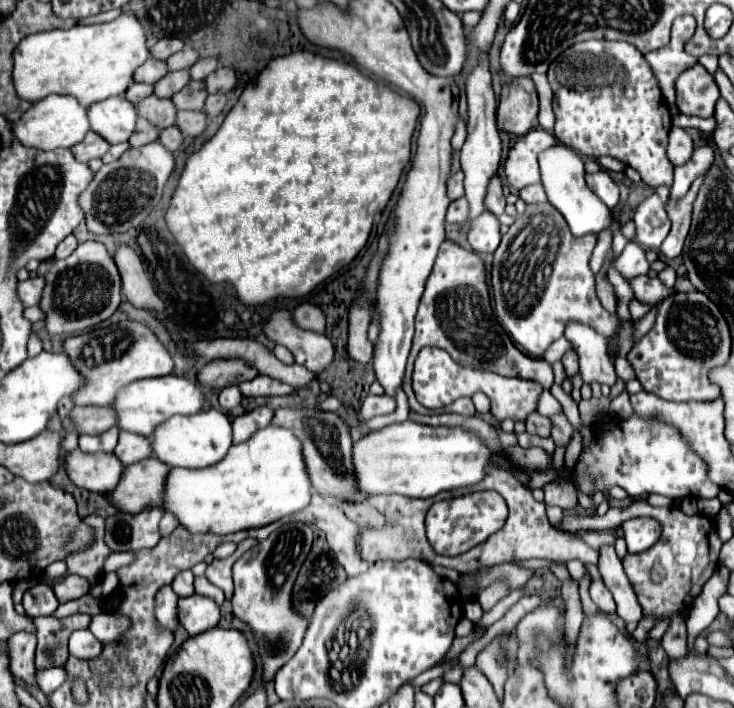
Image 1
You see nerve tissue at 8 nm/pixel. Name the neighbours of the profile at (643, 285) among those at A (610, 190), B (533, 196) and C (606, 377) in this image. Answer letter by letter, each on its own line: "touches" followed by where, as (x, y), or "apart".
A: apart
B: apart
C: apart

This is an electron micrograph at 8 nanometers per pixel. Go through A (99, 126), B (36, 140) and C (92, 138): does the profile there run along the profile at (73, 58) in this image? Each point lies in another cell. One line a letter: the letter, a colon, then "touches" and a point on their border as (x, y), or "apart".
A: touches (105, 99)
B: touches (63, 94)
C: apart

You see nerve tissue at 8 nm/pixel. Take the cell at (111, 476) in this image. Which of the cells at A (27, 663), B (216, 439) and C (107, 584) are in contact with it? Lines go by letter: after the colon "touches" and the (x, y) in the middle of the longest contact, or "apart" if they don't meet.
A: apart
B: apart
C: apart

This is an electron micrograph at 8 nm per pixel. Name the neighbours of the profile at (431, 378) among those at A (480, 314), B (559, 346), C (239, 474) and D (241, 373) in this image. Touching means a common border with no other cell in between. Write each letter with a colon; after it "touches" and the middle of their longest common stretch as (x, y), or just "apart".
A: touches (462, 365)
B: apart
C: apart
D: apart

